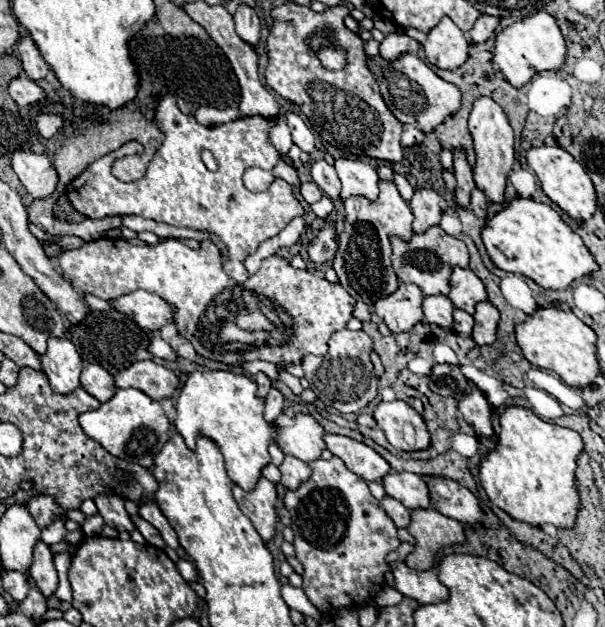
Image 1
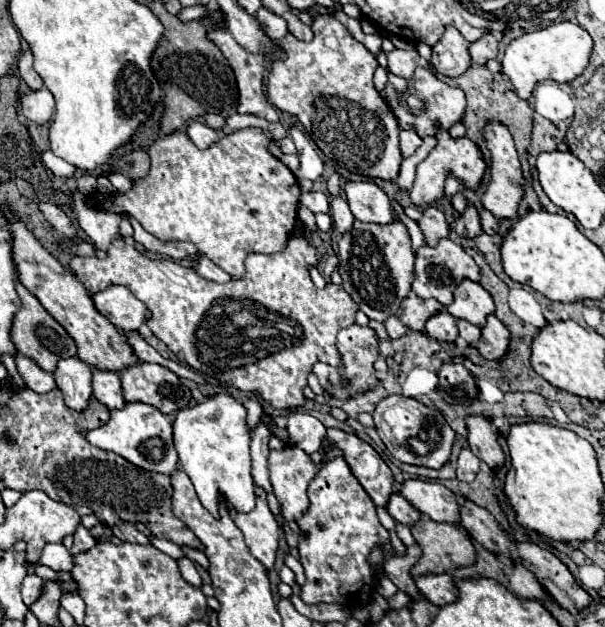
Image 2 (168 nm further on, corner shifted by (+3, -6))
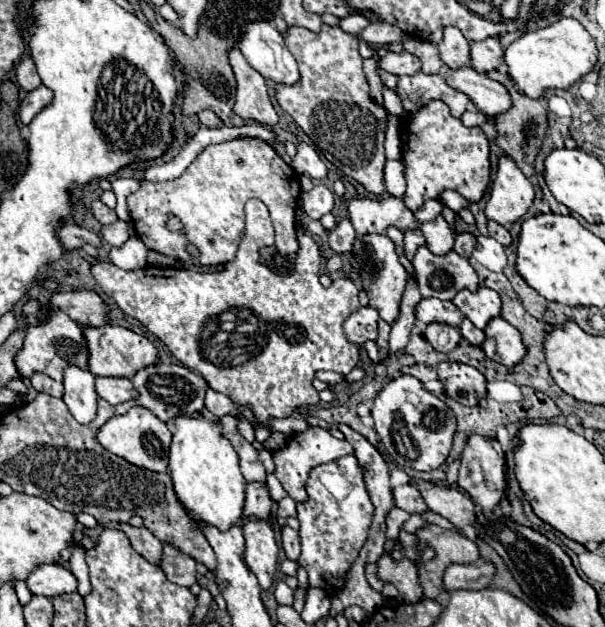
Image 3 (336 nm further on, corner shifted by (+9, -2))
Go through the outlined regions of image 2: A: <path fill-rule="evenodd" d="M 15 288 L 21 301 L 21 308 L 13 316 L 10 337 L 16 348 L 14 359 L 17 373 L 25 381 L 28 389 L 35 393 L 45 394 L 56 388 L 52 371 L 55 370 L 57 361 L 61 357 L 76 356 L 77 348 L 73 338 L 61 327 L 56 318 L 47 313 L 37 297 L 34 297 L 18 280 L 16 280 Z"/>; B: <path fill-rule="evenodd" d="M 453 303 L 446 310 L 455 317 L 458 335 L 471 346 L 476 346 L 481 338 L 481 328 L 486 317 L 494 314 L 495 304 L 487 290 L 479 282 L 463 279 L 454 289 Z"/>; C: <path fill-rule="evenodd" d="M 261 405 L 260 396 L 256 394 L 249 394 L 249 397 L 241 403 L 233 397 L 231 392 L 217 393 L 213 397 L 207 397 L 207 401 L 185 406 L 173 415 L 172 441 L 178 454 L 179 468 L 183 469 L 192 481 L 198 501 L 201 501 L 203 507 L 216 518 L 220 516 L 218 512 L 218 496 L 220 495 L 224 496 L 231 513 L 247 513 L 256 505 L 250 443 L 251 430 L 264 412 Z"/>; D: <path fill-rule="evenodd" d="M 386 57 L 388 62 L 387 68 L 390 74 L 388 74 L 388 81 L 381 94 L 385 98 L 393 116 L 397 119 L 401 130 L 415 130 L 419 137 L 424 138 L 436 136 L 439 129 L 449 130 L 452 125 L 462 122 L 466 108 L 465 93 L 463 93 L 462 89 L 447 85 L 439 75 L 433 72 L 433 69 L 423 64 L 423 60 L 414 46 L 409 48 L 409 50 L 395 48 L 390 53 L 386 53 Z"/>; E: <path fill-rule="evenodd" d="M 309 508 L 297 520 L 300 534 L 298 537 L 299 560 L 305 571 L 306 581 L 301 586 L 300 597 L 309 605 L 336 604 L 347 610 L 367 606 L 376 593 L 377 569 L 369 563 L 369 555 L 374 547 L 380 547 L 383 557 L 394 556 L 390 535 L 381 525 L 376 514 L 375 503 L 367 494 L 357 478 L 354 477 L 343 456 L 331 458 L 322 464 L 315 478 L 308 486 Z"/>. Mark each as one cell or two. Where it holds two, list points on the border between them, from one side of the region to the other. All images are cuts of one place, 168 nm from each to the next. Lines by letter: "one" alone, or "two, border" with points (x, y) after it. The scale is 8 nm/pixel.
A: two, border (16, 350), (32, 358), (43, 369), (51, 372)
B: two, border (456, 320), (459, 318), (468, 320), (480, 328)
C: two, border (242, 403), (245, 410), (245, 419), (250, 431)
D: two, border (423, 64), (408, 78), (390, 74)
E: one

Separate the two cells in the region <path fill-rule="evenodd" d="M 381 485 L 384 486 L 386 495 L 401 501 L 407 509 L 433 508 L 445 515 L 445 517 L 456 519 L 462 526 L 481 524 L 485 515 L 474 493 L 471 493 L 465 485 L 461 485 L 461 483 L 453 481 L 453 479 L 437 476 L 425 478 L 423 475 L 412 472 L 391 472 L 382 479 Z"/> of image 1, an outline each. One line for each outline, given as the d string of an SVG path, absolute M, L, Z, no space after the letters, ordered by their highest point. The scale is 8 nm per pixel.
M391 472L381 481L386 495L401 501L407 509L431 509L427 478L412 472Z
M429 476L427 483L433 509L445 517L456 519L462 526L481 524L485 514L474 493L465 485L437 476Z

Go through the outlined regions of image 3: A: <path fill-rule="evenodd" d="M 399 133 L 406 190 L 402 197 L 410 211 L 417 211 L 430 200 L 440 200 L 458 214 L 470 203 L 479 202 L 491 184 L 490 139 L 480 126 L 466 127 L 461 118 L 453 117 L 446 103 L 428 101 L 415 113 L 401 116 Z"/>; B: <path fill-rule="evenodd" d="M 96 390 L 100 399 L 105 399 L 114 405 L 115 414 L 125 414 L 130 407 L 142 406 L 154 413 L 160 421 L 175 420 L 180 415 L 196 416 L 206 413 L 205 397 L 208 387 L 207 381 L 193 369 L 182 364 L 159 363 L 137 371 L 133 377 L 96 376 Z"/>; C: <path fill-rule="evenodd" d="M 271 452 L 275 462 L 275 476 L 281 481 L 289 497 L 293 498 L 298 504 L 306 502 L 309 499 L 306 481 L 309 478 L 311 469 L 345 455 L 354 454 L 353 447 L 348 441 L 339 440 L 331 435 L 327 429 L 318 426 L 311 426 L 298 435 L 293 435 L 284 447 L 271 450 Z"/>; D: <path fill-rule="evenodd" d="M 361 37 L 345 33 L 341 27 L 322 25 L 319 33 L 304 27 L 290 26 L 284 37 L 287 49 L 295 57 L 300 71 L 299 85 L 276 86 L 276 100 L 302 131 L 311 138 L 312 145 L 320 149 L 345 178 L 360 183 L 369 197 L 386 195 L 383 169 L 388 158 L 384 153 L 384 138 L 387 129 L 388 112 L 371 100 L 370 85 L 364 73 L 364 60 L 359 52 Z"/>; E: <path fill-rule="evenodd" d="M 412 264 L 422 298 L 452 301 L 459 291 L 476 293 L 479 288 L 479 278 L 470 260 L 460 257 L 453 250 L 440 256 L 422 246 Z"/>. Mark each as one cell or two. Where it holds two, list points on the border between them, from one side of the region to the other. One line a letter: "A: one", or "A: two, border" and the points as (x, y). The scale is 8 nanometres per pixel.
A: two, border (440, 199), (439, 197), (447, 189), (450, 189), (458, 192), (470, 202)
B: two, border (130, 377), (130, 381), (138, 396), (135, 399), (114, 406)
C: one
D: one
E: one

